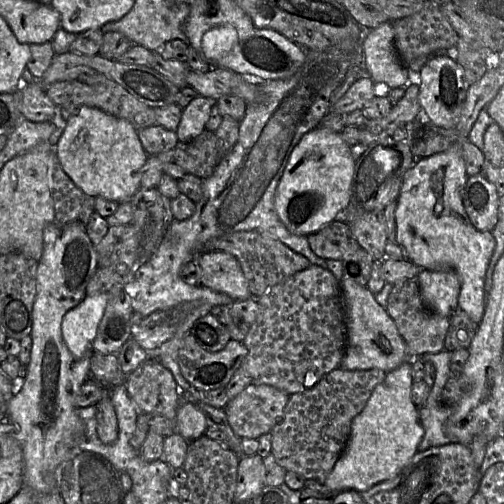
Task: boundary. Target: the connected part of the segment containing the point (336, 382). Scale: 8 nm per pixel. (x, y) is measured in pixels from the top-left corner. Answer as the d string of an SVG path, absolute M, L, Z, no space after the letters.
M337 368L325 375L313 388L290 395L283 416L271 431L271 453L276 462L286 472L295 472L306 480L312 479L324 484L346 447L353 419L362 412L373 390L384 381L385 377L386 372L381 369L344 370Z

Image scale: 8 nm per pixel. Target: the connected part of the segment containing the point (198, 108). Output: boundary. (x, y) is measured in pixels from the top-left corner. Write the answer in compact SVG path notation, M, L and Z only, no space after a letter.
M197 96L185 108L177 127L179 145L183 146L196 138L205 130L205 124L210 117L215 100Z

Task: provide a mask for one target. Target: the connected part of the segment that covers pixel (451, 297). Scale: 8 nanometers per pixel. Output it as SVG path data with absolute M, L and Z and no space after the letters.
M421 269L417 281L428 310L451 318L459 309L460 279L453 270Z

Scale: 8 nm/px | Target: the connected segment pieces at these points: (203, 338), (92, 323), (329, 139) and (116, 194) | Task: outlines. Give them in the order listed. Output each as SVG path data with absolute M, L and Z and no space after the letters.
M206 314L193 325L191 335L208 352L218 352L231 340L227 326L221 324L213 315Z
M106 294L85 295L62 321L62 338L74 358L81 358L96 337L99 322L108 302Z
M318 126L304 134L288 159L275 193L275 209L286 228L293 234L308 236L335 220L350 200L355 164L351 147L339 133Z
M83 106L67 120L55 148L55 157L82 192L121 203L129 201L140 188L142 169L149 156L143 149L138 131L129 121Z

